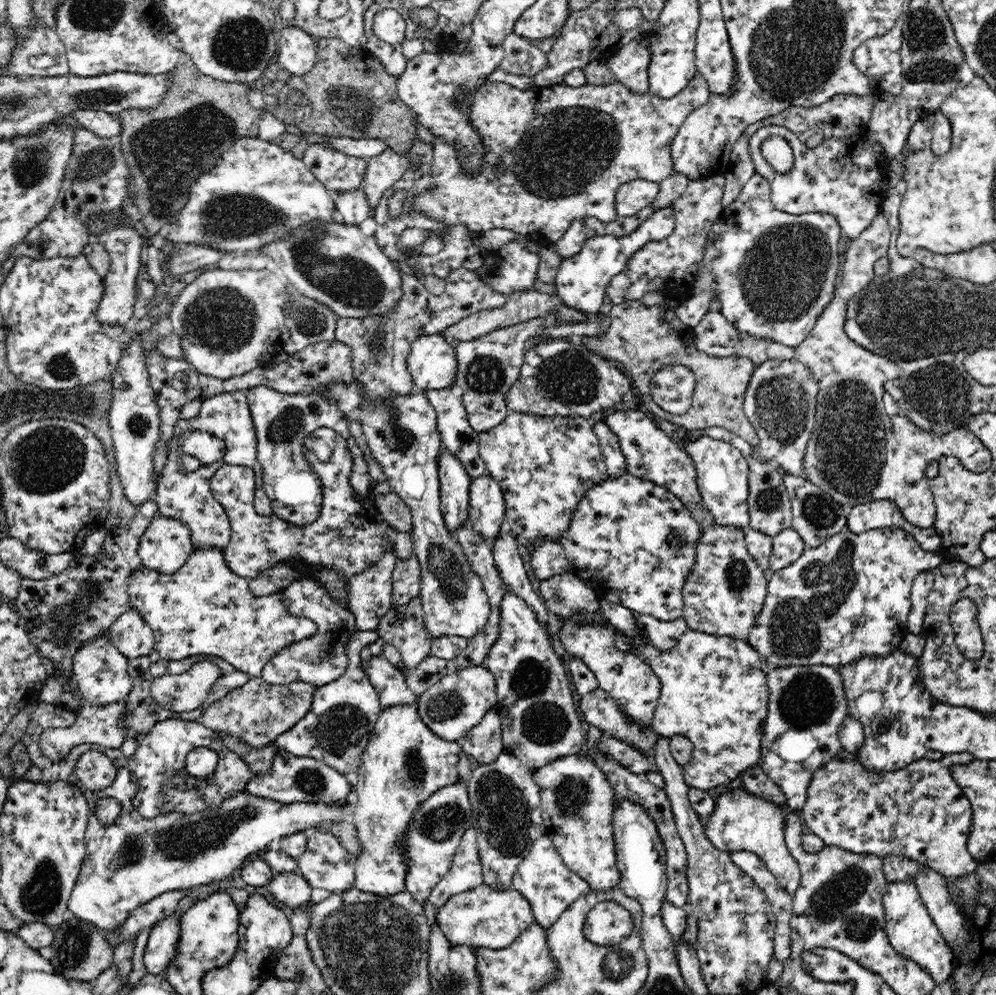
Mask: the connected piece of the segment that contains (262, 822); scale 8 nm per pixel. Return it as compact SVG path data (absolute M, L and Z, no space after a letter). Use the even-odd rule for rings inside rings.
M79 744L72 748L67 755L70 758L78 759L87 750L100 750L108 756L117 769L117 776L112 786L100 792L88 791L80 782L76 782L76 787L83 793L88 806L92 810L92 815L88 816L87 834L85 835L85 846L87 855L84 857L81 869L79 870L76 884L71 892L68 902L68 909L74 917L85 920L86 924L95 925L102 931L115 931L124 919L130 916L136 908L151 902L159 894L172 890L187 890L200 884L208 884L212 881L222 881L226 879L236 868L240 868L246 860L252 860L254 854L264 852L275 843L286 836L315 830L323 822L340 822L344 818L346 806L340 804L282 804L276 800L260 798L246 792L234 792L228 800L224 800L218 808L210 808L204 812L196 814L181 814L180 812L170 812L168 815L158 815L148 819L140 815L134 805L130 802L130 792L132 792L132 782L126 784L126 779L130 781L132 772L129 770L128 760L117 748L100 748L99 744ZM105 797L114 797L120 801L122 812L115 820L116 824L108 824L108 828L102 828L94 815L96 802Z

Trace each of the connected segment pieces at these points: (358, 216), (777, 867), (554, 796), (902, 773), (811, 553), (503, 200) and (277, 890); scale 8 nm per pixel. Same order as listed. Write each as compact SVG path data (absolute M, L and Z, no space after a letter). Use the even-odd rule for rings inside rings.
M362 189L338 191L334 192L334 195L336 210L340 212L344 224L358 226L368 216L372 216L367 196Z
M746 790L722 792L716 798L716 810L704 820L704 835L722 852L748 851L758 855L768 870L777 878L778 884L790 895L800 886L801 872L796 859L790 854L785 842L785 815L787 809L770 800L755 796Z
M583 752L578 755L560 757L544 768L536 769L534 781L540 787L540 809L545 836L552 840L564 864L582 880L585 880L591 890L604 892L604 890L618 887L620 871L616 864L612 825L612 813L615 810L616 799L604 772L596 766L592 758Z
M840 748L834 760L816 770L808 787L805 806L798 813L804 822L805 831L820 837L828 846L861 855L902 855L946 877L971 874L978 865L966 846L972 828L972 805L952 777L951 768L954 765L970 764L974 759L969 752L942 755L938 760L924 757L900 770L876 773L864 769L854 752Z
M876 528L866 532L850 532L844 530L825 540L822 544L814 548L807 547L798 560L794 560L788 568L782 568L768 576L767 595L762 610L757 614L756 620L750 628L747 643L755 648L760 656L764 657L765 662L770 666L812 666L824 665L838 668L850 664L852 660L860 660L860 656L888 656L899 644L904 637L910 633L907 629L907 618L911 611L911 586L916 576L922 572L933 572L944 558L938 552L925 551L918 541L908 534L903 528Z
M697 72L692 81L688 82L688 86L684 90L672 96L671 99L660 99L655 94L637 93L629 90L622 82L614 82L608 86L595 86L595 84L586 84L583 86L572 87L564 83L548 88L532 88L530 90L518 90L510 84L504 82L492 82L492 84L481 86L477 91L472 92L472 104L469 110L469 121L472 128L480 135L484 147L485 155L483 156L483 166L477 173L464 173L462 171L462 161L458 155L458 149L454 145L444 141L442 137L433 139L433 165L430 170L432 175L432 185L426 192L418 194L412 200L412 209L420 211L428 217L432 217L434 221L442 223L444 227L453 226L455 224L463 224L466 228L473 230L477 236L484 231L492 230L493 228L504 228L512 230L516 234L532 239L543 245L552 245L562 236L568 226L574 220L591 216L602 222L614 222L618 218L618 213L615 209L615 194L621 184L630 182L631 180L644 179L650 182L659 183L674 174L673 160L671 159L671 144L673 138L677 135L680 126L682 126L687 116L703 104L706 104L709 99L710 88L704 76Z
M300 872L277 873L267 887L277 902L282 902L293 910L312 902L312 888Z

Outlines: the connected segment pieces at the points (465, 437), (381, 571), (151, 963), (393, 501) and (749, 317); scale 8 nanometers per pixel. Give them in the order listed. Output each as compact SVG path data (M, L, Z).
M593 315L582 324L574 322L559 322L552 316L544 316L509 328L500 328L480 336L476 340L459 342L454 345L456 361L458 361L456 384L451 387L432 389L425 393L429 403L435 408L438 416L438 433L444 449L456 455L470 478L478 478L487 474L486 463L479 453L478 436L489 432L498 424L504 422L507 414L505 396L507 390L520 376L524 364L524 342L533 337L565 338L595 336L602 328L602 315Z
M388 548L382 554L381 560L368 570L360 572L348 578L348 601L349 610L355 616L356 628L358 631L375 630L380 622L380 619L392 607L393 596L393 570L398 562L398 558L393 553L391 548Z
M174 913L149 927L143 963L150 974L160 974L166 978L166 968L170 966L178 950L180 919Z
M394 492L372 495L372 501L390 527L401 533L412 530L412 513L410 507Z
M754 173L736 200L723 207L711 226L704 248L704 258L700 264L699 280L696 280L695 294L675 308L676 317L694 328L703 320L712 300L719 300L721 314L739 332L772 339L786 347L798 346L808 338L836 292L836 274L840 264L838 255L840 230L841 226L832 214L811 212L792 215L780 212L771 201L768 179Z

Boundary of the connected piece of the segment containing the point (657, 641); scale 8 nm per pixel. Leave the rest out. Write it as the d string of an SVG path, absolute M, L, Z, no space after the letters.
M636 614L636 628L654 648L668 652L676 646L677 640L689 630L683 618L671 621L658 620L650 615Z

